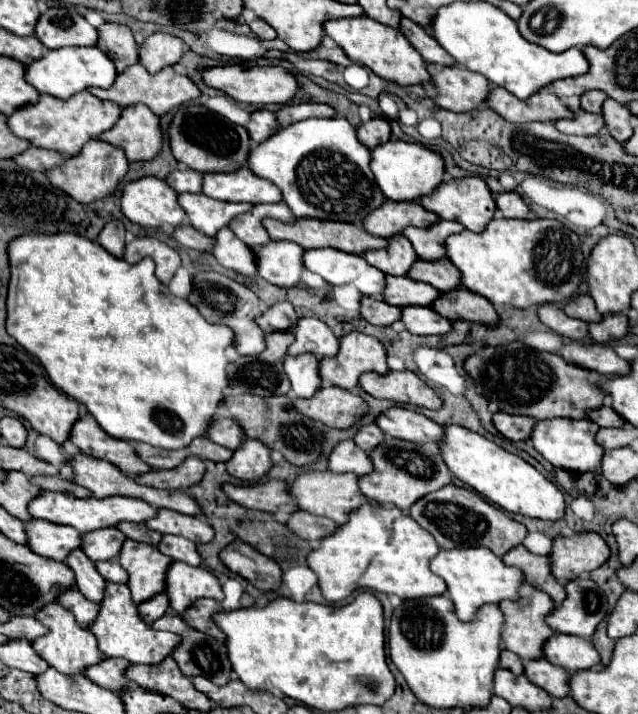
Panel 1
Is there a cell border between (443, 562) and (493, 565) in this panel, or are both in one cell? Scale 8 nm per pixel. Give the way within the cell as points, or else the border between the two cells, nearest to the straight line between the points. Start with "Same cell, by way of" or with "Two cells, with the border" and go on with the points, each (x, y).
Same cell, by way of (468, 567)

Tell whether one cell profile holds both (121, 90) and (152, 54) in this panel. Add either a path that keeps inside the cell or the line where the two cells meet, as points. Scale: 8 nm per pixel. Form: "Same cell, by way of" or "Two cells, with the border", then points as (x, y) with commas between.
Two cells, with the border (140, 62), (151, 74), (156, 74), (157, 72), (163, 71), (164, 67), (173, 66)

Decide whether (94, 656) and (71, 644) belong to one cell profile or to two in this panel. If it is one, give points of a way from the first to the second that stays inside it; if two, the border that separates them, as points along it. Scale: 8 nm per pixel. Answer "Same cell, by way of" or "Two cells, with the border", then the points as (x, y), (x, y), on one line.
Same cell, by way of (83, 648)

